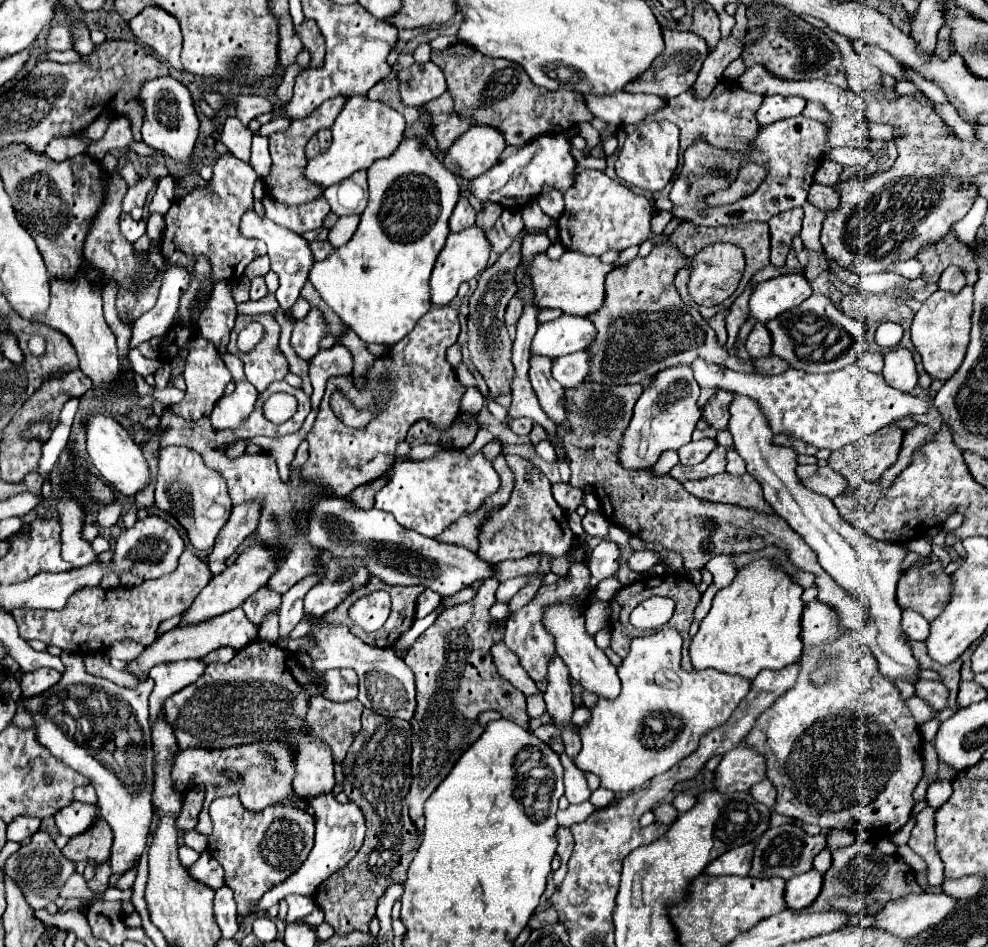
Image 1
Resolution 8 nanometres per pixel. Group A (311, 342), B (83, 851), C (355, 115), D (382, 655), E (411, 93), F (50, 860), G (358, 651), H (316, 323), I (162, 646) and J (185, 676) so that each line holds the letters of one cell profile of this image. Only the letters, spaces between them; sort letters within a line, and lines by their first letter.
A H
B
C
D G
E
F
I
J

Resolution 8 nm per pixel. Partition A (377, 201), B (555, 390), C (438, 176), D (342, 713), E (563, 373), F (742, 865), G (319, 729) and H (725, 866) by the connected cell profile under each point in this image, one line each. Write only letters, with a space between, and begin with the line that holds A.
A C
B
D G
E
F H

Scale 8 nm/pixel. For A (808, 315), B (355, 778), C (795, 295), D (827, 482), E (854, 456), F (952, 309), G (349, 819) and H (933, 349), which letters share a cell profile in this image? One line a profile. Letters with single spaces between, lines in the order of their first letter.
A
B
C
D
E
F H
G

